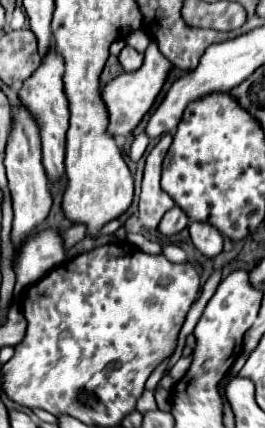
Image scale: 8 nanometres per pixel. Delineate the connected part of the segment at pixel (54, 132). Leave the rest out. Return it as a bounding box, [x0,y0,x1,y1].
[18,49,68,181]

